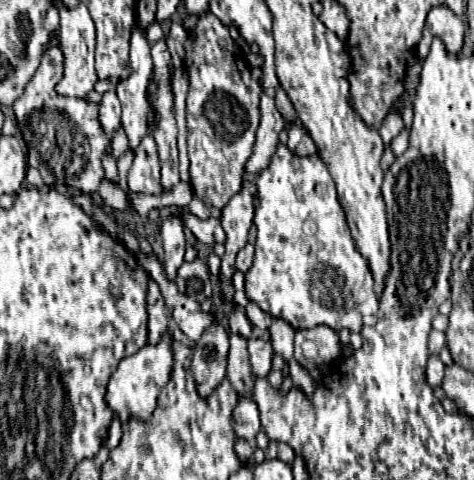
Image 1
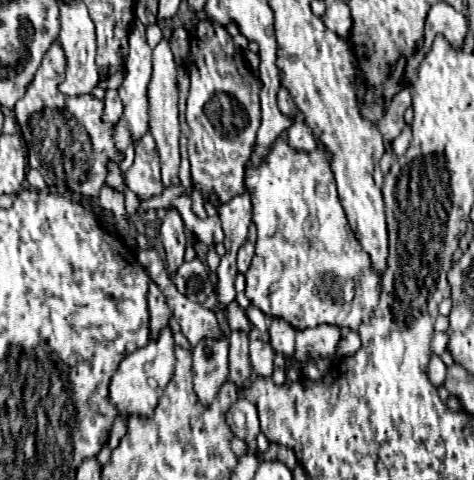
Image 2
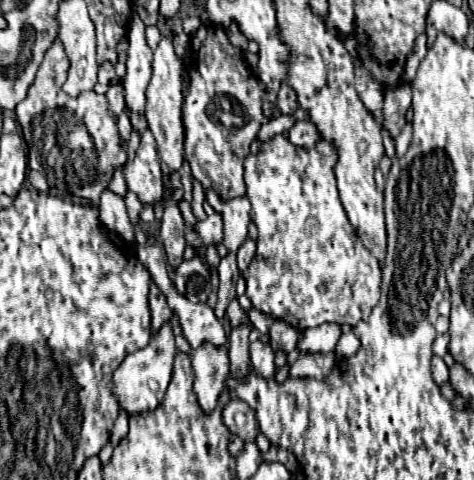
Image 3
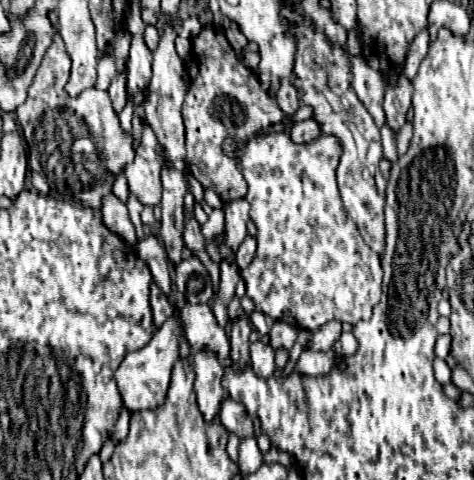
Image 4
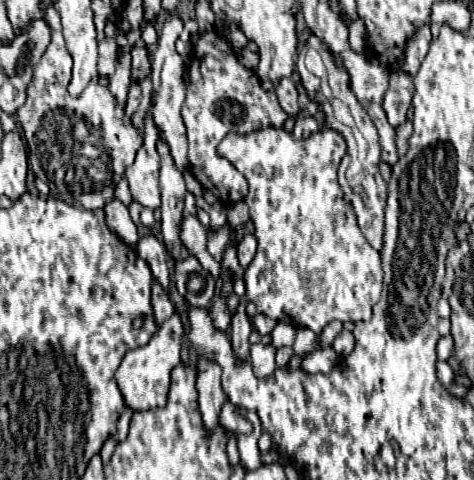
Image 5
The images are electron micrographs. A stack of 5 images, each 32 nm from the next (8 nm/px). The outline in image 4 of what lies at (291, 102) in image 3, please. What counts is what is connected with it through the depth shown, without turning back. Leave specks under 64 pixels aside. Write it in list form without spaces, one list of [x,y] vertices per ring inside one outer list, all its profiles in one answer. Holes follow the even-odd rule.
[[[284,78],[284,80],[282,80],[280,90],[278,90],[278,94],[276,94],[276,102],[278,102],[280,110],[282,110],[286,116],[292,116],[292,114],[298,110],[298,106],[300,106],[300,102],[298,102],[298,92],[296,92],[296,88],[292,86],[290,78]]]

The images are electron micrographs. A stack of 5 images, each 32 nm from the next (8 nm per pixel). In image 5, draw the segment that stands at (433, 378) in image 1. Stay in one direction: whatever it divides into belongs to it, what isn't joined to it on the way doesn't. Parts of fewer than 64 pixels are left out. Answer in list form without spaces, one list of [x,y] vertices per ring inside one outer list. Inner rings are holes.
[[[436,362],[436,376],[444,386],[450,386],[454,382],[454,370],[448,366],[448,362]]]

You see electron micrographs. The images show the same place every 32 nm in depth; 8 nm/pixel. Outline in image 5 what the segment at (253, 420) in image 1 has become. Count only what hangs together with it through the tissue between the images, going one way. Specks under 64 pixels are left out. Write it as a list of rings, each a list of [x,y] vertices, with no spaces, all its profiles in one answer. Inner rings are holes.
[[[230,400],[222,406],[222,412],[220,412],[220,424],[234,432],[234,434],[250,434],[252,432],[252,424],[240,414],[238,406],[232,404]]]

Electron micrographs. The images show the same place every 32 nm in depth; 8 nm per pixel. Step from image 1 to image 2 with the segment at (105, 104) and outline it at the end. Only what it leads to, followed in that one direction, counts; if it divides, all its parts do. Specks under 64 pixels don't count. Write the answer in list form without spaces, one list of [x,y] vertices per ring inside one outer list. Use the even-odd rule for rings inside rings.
[[[106,90],[104,94],[104,120],[110,126],[116,126],[122,116],[122,100],[118,96],[118,90]]]

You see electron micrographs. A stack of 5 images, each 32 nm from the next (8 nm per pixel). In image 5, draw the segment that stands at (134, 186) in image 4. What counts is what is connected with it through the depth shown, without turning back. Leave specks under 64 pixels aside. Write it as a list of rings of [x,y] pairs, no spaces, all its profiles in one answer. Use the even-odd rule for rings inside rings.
[[[146,116],[144,144],[142,144],[140,152],[136,154],[134,164],[128,166],[128,172],[126,172],[132,198],[152,210],[160,206],[160,184],[158,184],[160,156],[156,152],[156,140],[158,140],[158,132],[156,132],[150,116]]]

